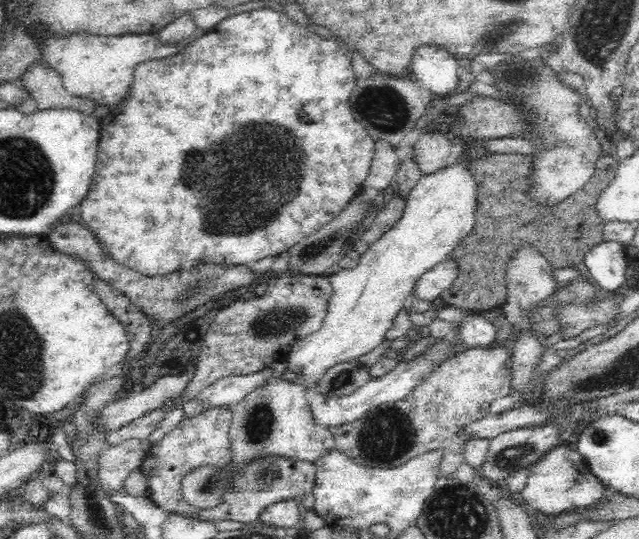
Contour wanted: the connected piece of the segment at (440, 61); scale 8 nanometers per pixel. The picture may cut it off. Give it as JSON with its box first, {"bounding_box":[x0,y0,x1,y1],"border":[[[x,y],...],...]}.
{"bounding_box":[407,45,460,96],"border":[[[420,45],[414,49],[407,71],[424,89],[447,96],[458,84],[460,70],[455,60],[442,47],[434,49],[432,45]]]}

